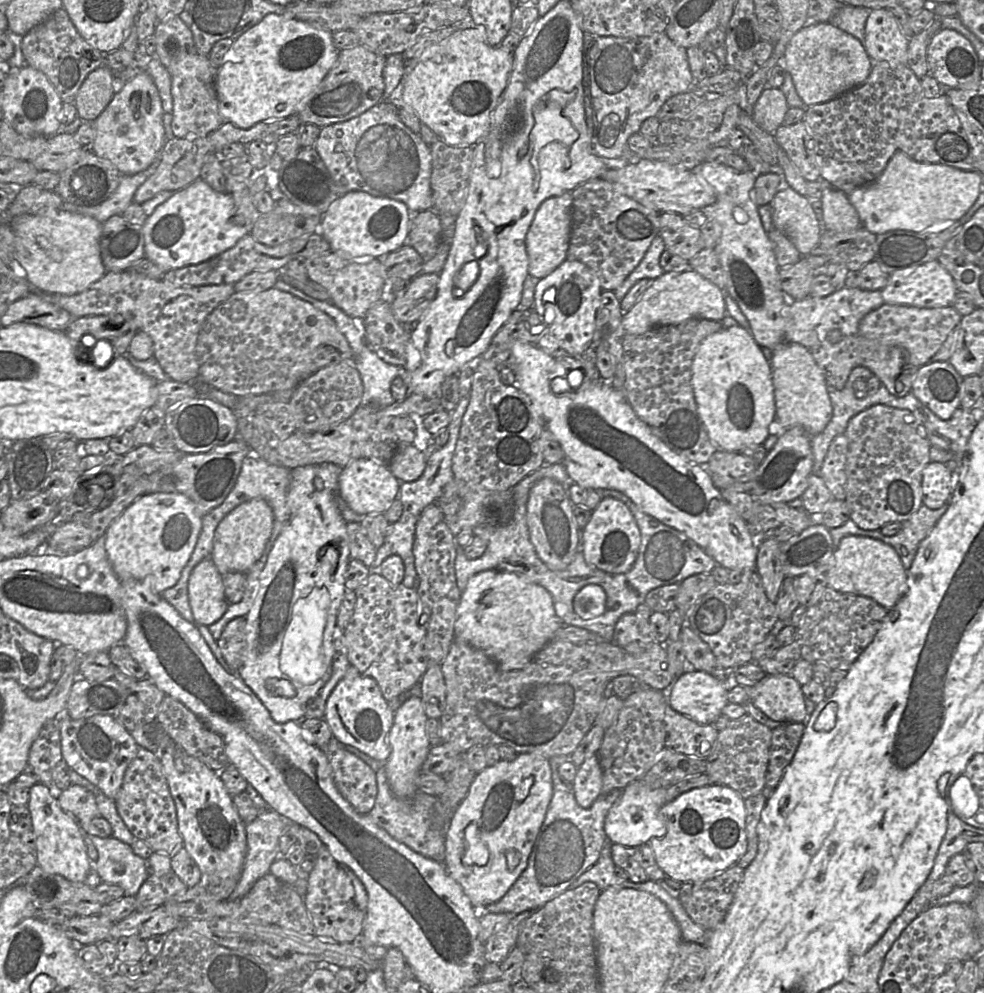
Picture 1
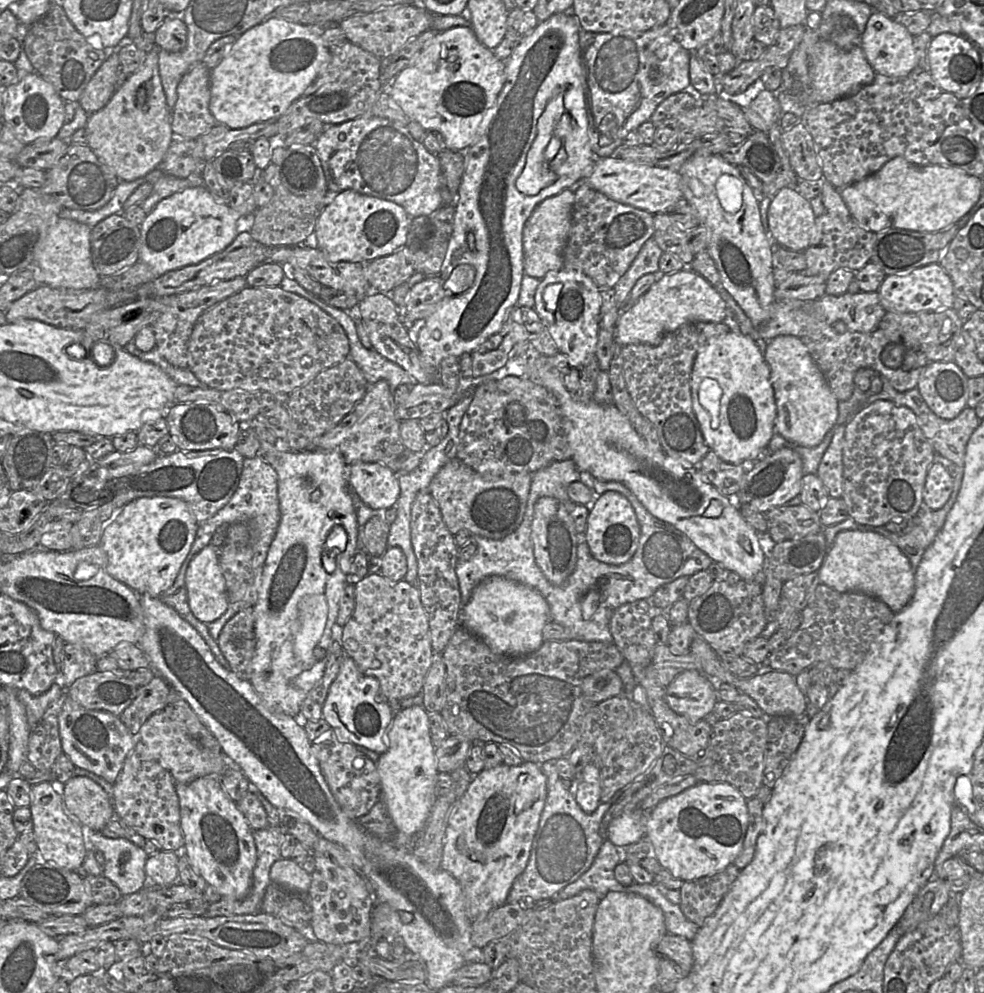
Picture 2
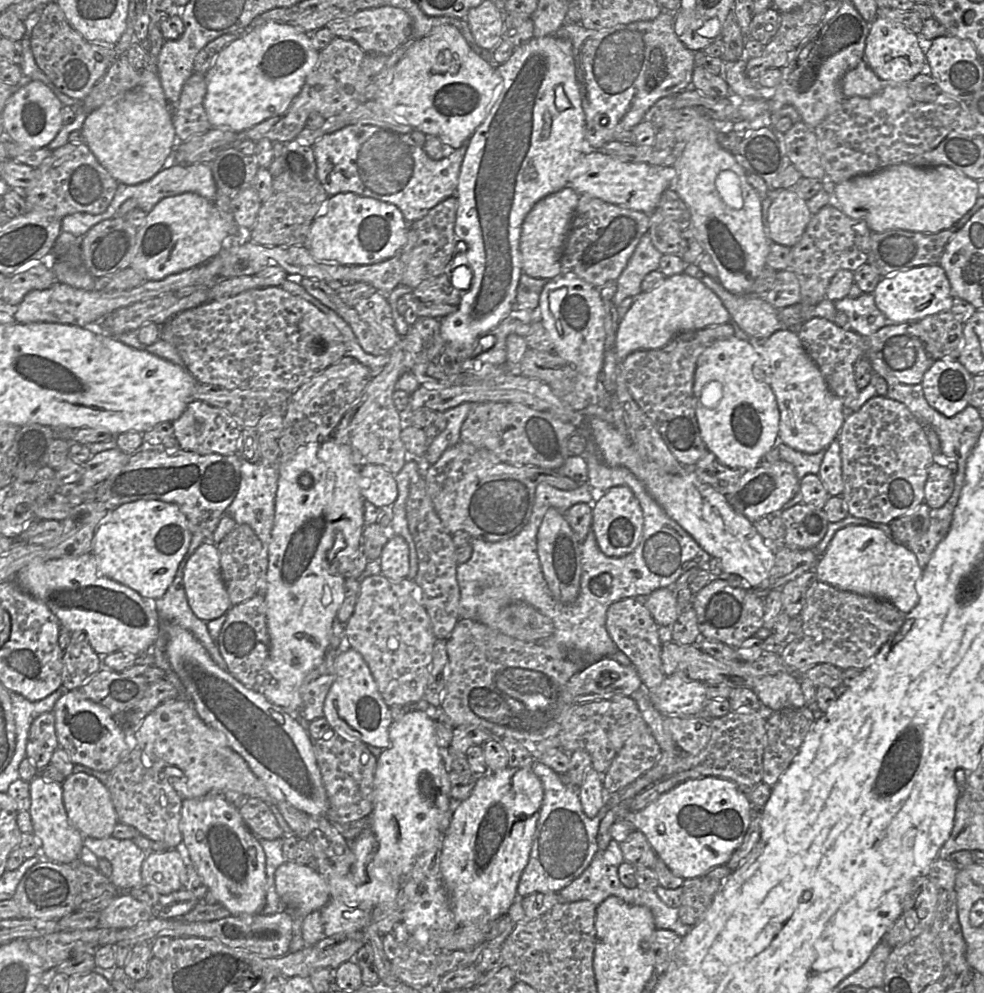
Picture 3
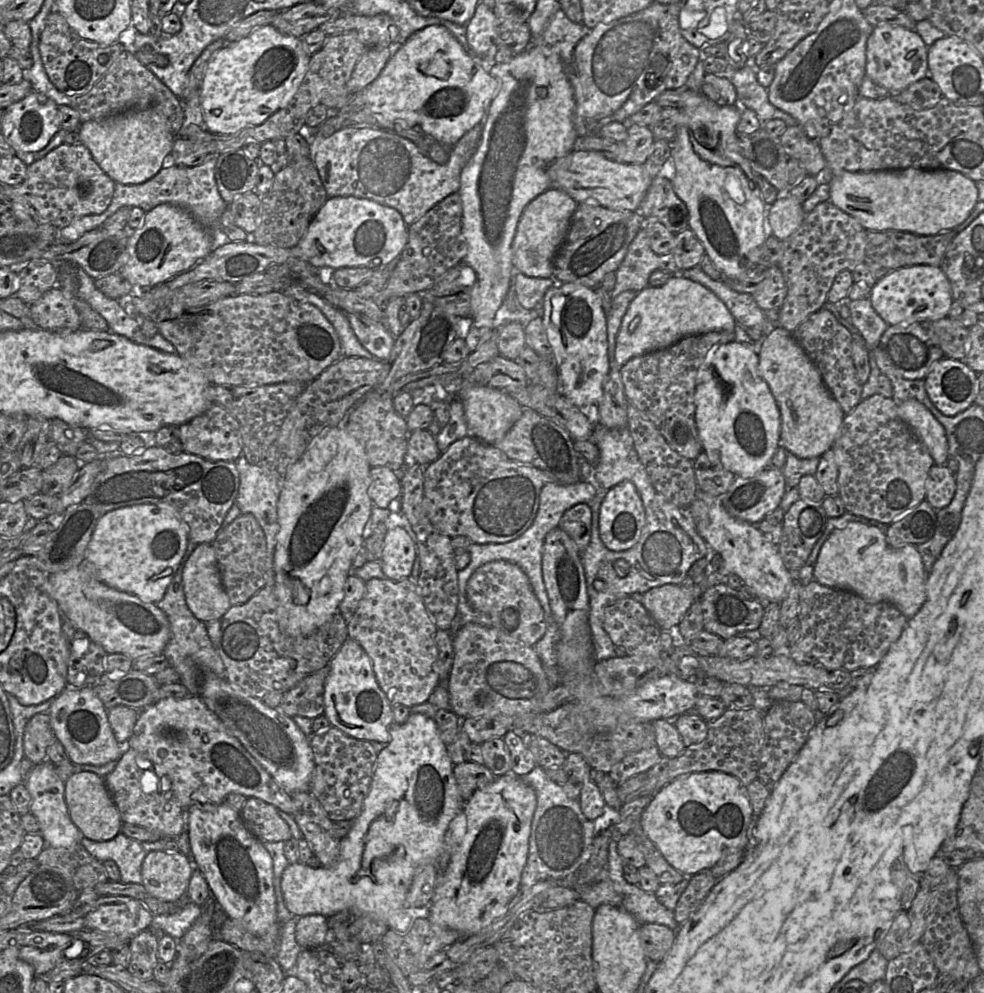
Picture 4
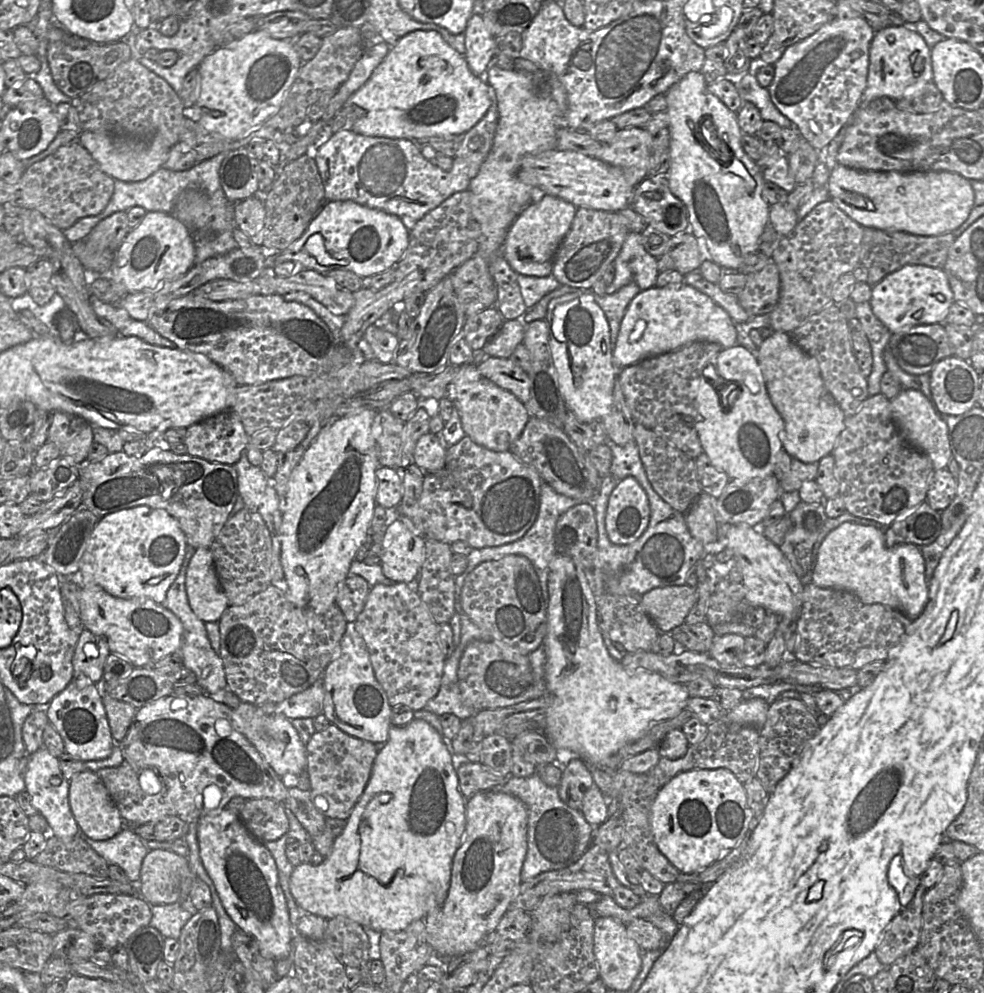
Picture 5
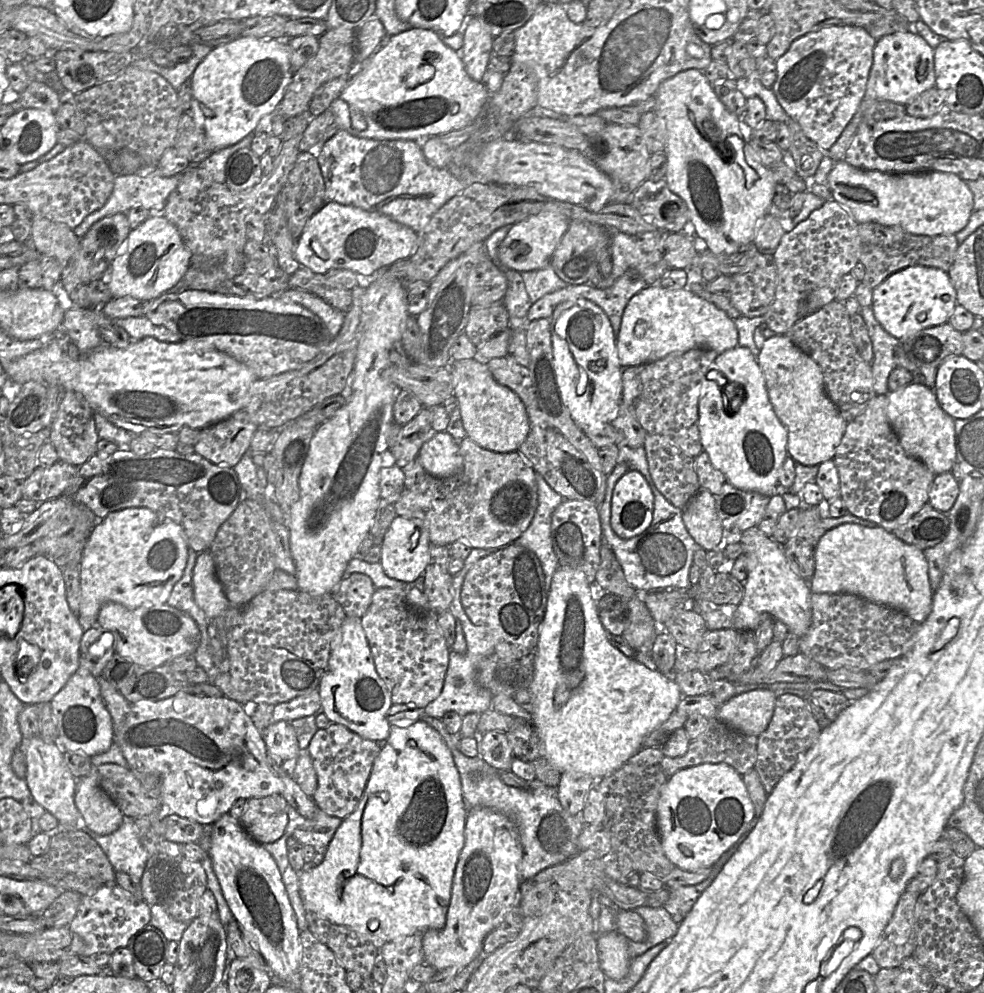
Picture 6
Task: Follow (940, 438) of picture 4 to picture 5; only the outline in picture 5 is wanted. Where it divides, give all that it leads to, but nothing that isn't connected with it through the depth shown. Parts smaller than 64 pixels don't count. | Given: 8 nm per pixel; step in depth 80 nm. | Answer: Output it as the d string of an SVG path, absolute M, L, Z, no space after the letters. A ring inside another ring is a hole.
M903 389L891 400L891 413L903 438L911 447L927 455L935 470L947 468L952 457L948 426L922 392Z

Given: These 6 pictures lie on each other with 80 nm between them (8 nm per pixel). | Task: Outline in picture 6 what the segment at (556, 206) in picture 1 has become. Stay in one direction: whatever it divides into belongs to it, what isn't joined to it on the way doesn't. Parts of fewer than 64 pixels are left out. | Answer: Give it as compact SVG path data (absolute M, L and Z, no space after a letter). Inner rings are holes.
M540 211L509 227L508 234L498 248L498 266L517 272L533 271L551 264L556 247L567 232L570 220L563 214Z

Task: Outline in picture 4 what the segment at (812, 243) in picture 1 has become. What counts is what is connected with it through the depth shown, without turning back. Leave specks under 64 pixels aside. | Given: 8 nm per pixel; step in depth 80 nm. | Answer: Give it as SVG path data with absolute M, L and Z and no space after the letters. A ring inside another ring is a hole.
M789 193L780 197L769 208L770 235L784 241L794 234L805 219L802 203Z

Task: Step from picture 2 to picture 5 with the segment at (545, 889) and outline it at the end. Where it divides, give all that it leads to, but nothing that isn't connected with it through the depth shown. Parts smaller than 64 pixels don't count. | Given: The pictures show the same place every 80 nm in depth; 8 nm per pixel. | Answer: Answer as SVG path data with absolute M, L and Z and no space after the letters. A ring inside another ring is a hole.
M536 773L529 777L516 777L510 774L507 778L506 784L492 789L517 797L528 811L528 847L520 873L521 881L527 882L543 872L561 870L578 861L592 844L595 827L586 821L580 810L569 807L561 800L558 787L546 785Z

